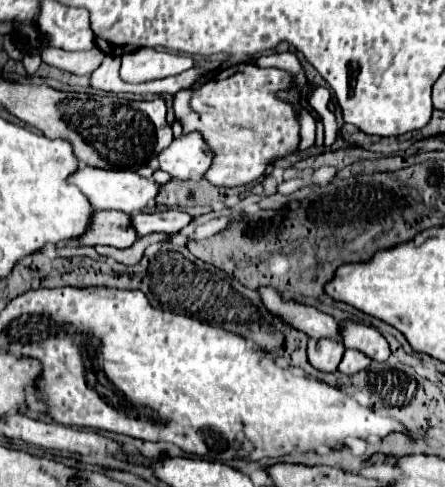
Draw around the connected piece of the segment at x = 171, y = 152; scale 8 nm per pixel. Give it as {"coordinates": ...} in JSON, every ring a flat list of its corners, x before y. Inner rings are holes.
{"coordinates":[[181,135,159,153,159,169,175,179,199,179,213,161,213,153,205,147,201,135]]}

